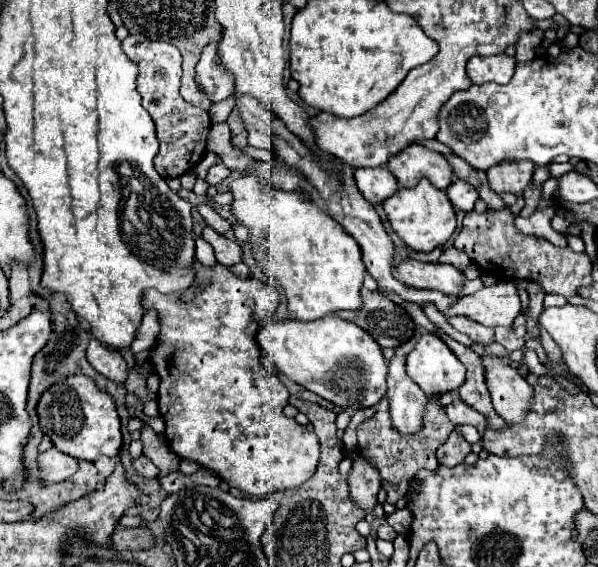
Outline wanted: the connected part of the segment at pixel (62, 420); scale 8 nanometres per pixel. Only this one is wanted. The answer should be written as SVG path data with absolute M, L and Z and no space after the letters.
M74 374L52 384L48 390L42 392L36 412L40 430L54 442L54 448L58 448L60 452L88 462L94 462L100 454L110 458L118 456L122 434L114 398L102 392L90 376Z

